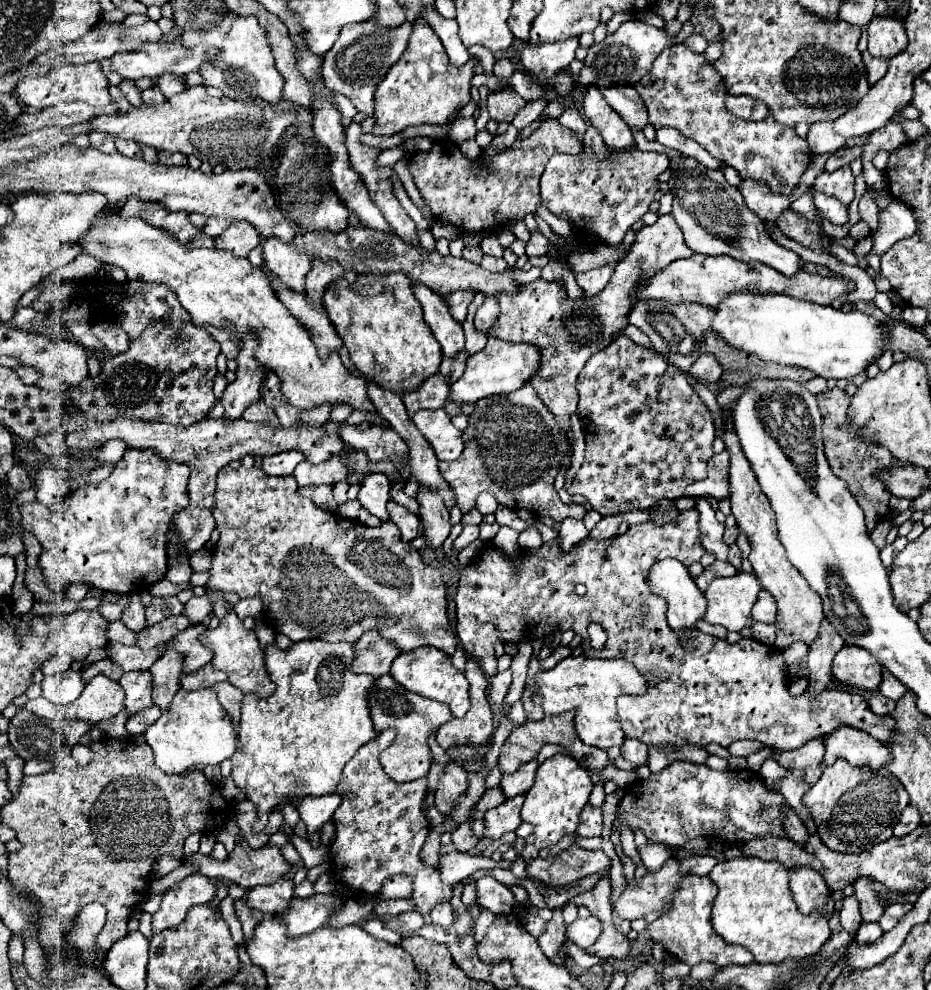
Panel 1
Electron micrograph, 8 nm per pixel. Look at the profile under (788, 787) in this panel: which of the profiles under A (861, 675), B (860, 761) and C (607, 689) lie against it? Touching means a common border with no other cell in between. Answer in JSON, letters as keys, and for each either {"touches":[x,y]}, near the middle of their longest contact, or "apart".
{"A":"apart","B":"apart","C":"apart"}

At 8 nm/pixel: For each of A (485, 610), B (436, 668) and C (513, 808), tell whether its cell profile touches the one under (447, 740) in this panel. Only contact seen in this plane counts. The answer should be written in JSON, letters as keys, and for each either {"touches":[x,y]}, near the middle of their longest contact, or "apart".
{"A":{"touches":[480,666]},"B":{"touches":[468,695]},"C":"apart"}

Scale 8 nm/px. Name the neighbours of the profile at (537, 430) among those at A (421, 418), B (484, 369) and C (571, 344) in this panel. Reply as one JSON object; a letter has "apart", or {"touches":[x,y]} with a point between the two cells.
{"A":{"touches":[459,454]},"B":{"touches":[501,393]},"C":{"touches":[547,406]}}

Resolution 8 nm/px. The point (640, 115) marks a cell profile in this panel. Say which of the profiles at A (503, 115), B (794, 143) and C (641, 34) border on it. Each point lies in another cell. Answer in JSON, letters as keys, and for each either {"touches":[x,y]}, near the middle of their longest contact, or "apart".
{"A":"apart","B":{"touches":[643,103]},"C":{"touches":[616,86]}}

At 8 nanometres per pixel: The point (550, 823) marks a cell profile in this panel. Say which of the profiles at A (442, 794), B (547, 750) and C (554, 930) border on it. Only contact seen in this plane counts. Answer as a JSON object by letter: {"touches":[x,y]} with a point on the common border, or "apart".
{"A":"apart","B":{"touches":[553,755]},"C":"apart"}

